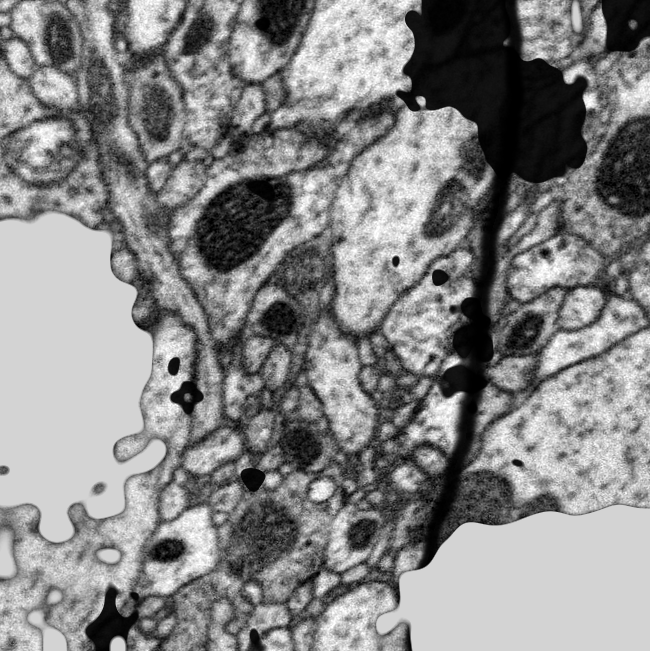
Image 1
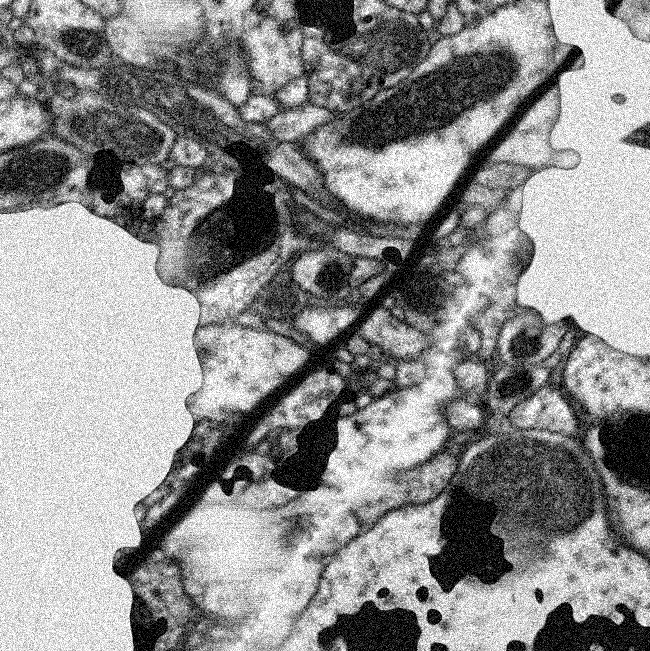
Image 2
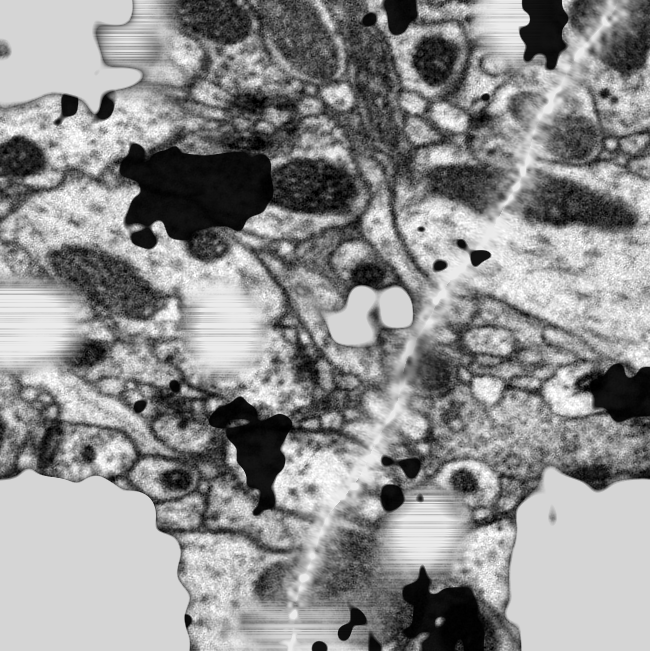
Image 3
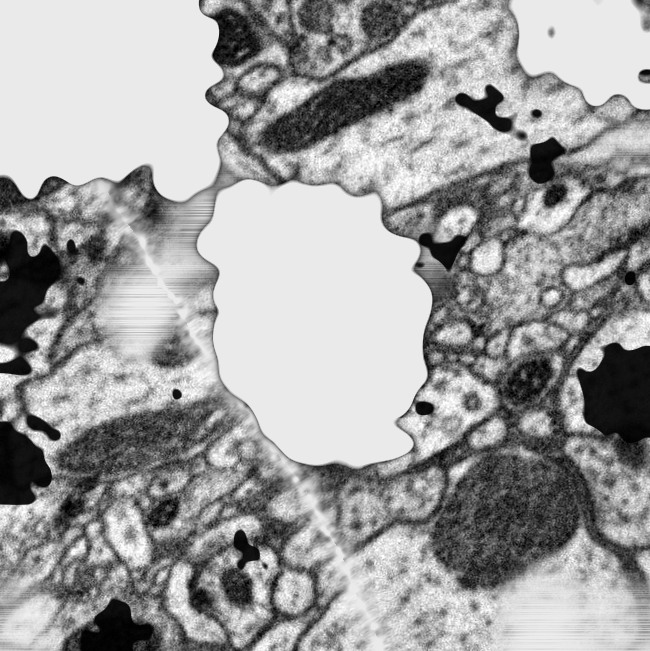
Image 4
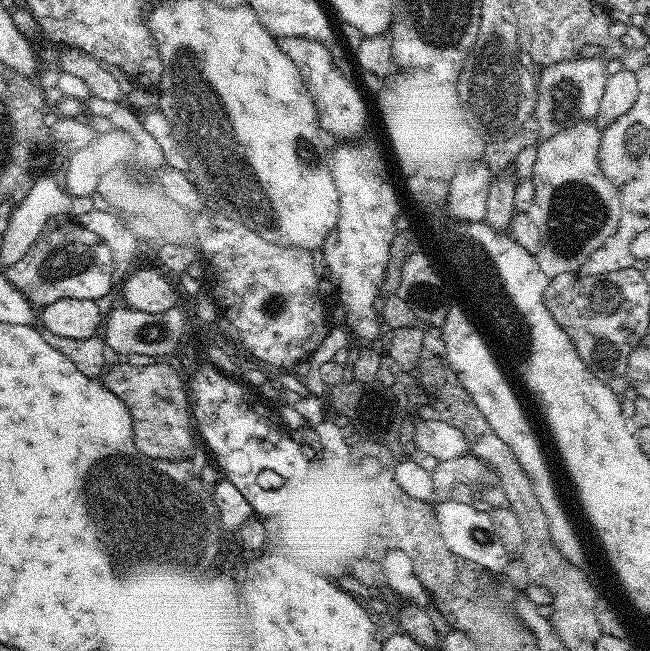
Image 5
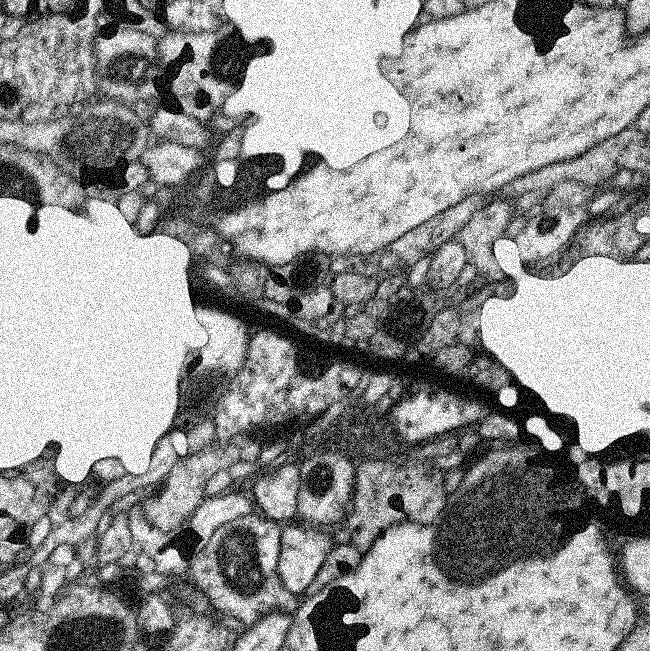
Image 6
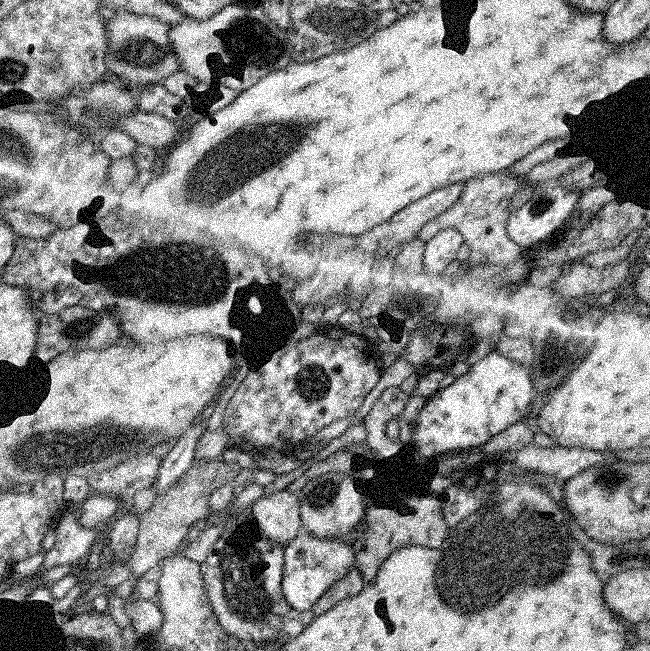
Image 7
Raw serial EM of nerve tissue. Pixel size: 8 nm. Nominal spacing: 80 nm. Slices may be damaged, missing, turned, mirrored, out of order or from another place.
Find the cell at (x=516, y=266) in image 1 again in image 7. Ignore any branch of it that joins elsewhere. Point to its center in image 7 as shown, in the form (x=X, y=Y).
(x=242, y=576)

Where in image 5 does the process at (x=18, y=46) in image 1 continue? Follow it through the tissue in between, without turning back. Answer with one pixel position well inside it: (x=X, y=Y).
(x=619, y=94)

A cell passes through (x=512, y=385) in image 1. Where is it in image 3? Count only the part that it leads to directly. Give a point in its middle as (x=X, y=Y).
(x=187, y=514)

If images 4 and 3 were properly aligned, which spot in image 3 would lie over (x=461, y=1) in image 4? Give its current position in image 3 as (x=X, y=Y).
(x=645, y=180)

